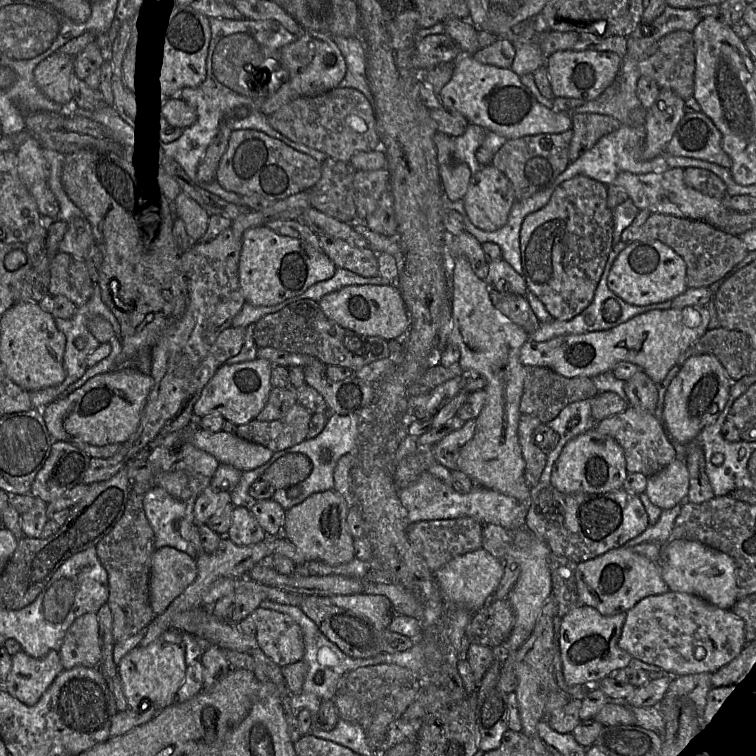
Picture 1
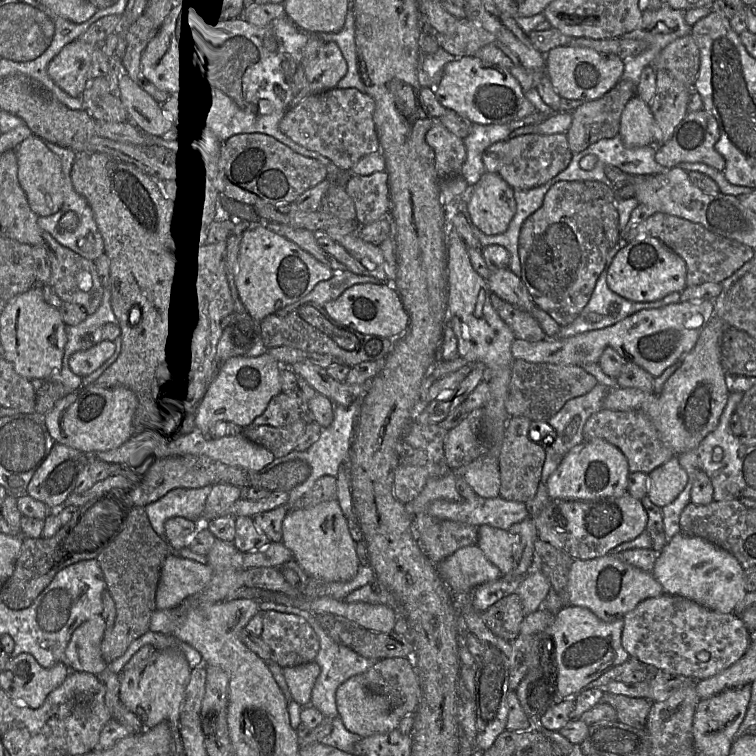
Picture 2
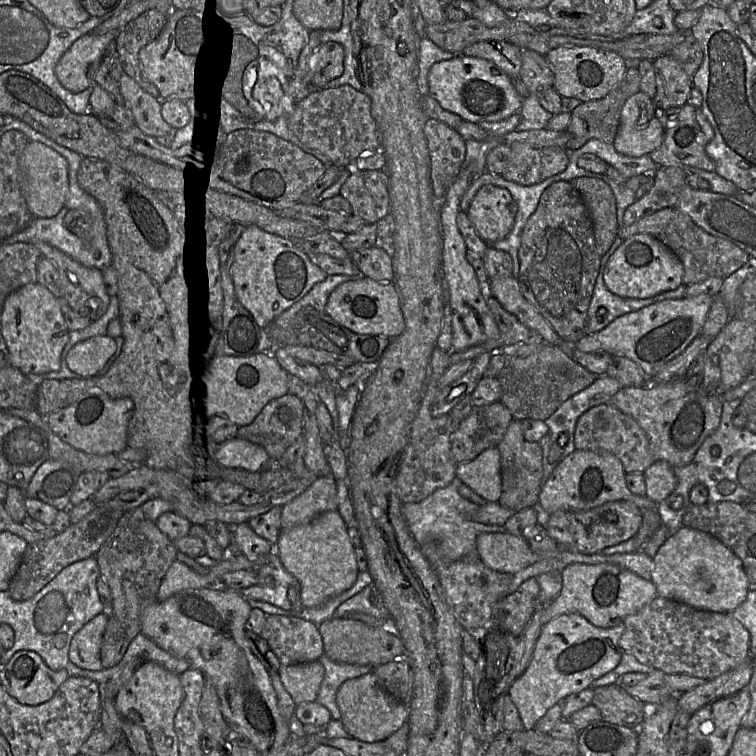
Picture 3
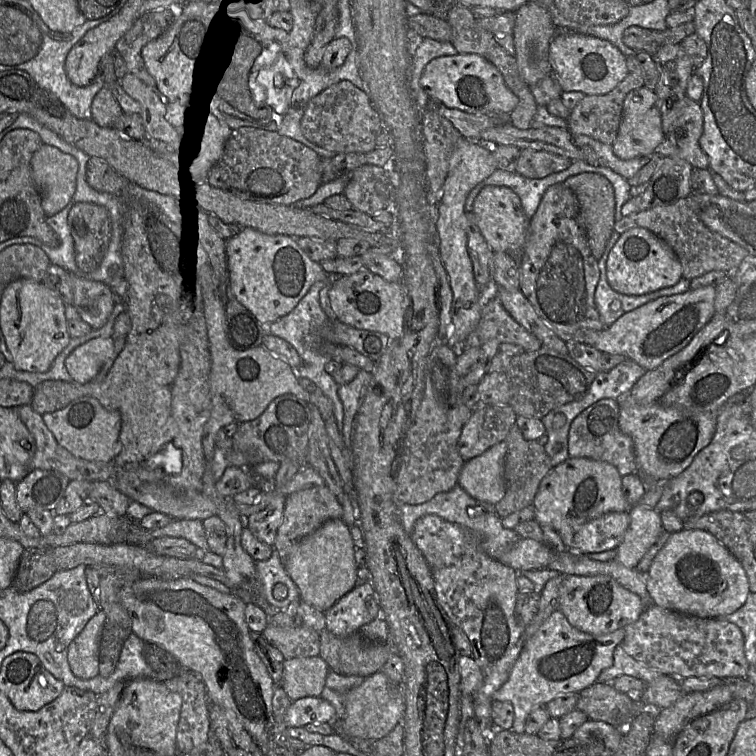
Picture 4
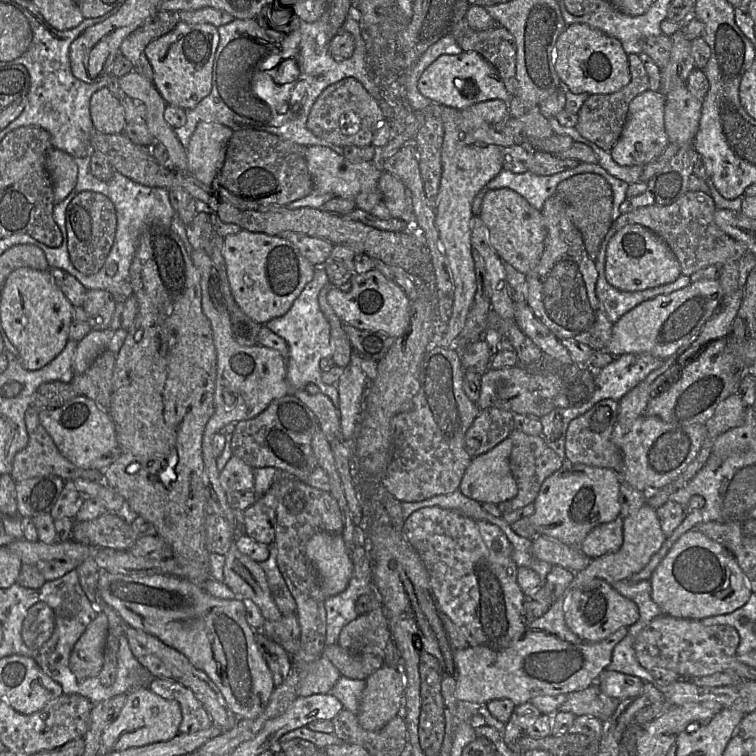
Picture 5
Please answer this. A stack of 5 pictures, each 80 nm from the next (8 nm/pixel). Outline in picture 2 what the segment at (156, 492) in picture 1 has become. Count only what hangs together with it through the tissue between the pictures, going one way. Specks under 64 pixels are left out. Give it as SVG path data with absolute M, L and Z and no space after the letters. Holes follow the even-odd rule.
M212 485L196 489L175 488L157 501L147 504L145 511L154 531L165 538L165 522L173 517L198 522L211 490Z

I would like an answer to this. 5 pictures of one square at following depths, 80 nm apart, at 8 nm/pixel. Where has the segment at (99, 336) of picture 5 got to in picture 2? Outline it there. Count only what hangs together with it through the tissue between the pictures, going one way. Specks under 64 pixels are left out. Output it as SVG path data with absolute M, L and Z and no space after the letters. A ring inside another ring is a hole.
M103 340L89 349L72 354L69 366L74 374L85 377L97 370L114 352L114 342Z

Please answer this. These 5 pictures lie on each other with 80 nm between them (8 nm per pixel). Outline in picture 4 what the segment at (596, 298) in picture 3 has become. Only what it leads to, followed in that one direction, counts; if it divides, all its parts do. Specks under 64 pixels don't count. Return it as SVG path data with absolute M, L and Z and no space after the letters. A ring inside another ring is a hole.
M614 230L606 244L603 255L598 259L600 277L595 290L595 306L605 327L613 324L624 313L636 309L647 302L662 296L684 293L690 289L690 280L682 277L673 286L641 295L625 295L613 290L607 282L606 264L609 252L619 237L620 234Z

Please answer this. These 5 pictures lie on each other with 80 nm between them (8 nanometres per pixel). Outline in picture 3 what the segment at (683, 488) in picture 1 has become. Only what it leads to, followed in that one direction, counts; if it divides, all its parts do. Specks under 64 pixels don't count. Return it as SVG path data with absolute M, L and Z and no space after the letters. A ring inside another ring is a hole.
M656 461L644 472L646 496L656 504L666 499L676 488L674 468L665 461Z

